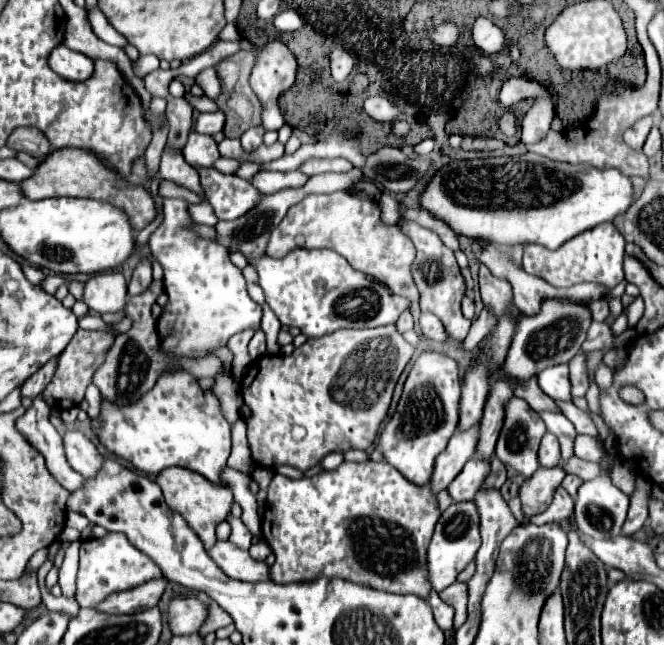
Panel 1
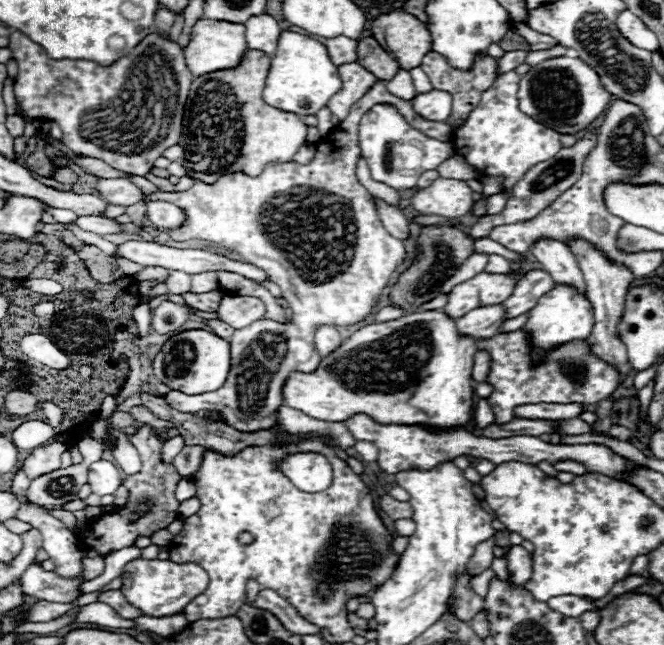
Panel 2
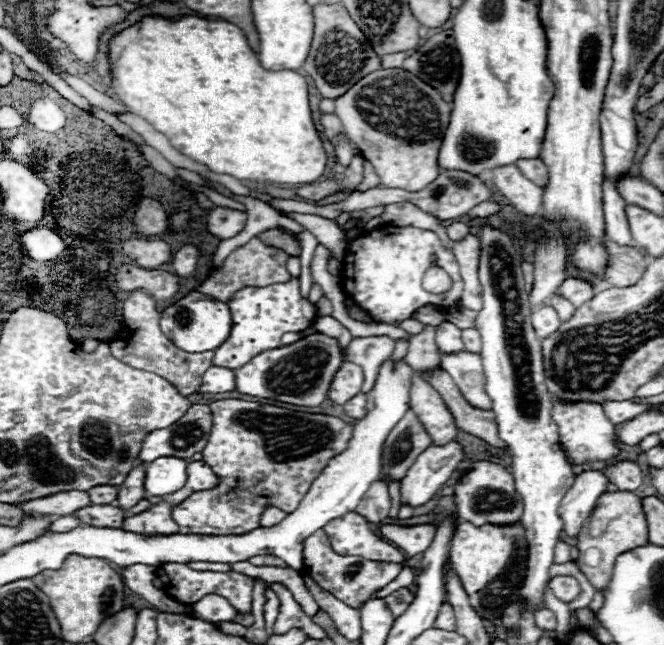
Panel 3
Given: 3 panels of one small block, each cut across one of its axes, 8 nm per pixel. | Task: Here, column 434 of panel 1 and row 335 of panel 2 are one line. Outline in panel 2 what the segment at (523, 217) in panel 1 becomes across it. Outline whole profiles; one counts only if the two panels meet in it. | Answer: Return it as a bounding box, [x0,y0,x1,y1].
[154,330,230,394]

